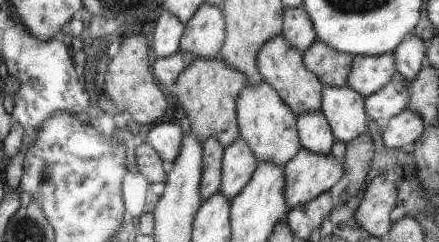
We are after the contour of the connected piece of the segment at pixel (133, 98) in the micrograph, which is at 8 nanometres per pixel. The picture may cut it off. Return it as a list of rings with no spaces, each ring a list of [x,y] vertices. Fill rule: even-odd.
[[[129,36],[119,43],[119,50],[111,57],[105,72],[105,93],[119,110],[130,114],[137,124],[151,124],[165,112],[167,99],[159,90],[161,85],[156,82],[149,66],[147,54],[150,47],[143,36]]]

